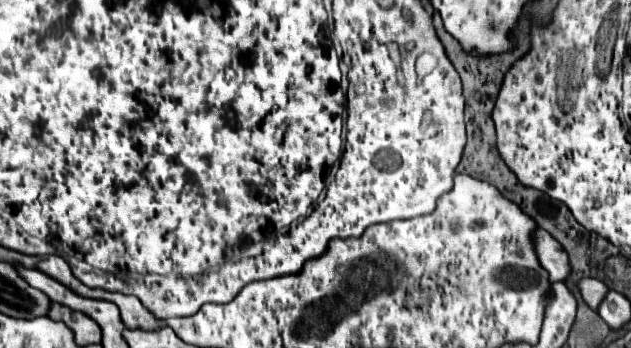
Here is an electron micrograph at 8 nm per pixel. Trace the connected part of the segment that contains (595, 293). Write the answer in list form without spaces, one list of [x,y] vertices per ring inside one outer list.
[[[582,278],[576,286],[578,286],[580,294],[582,294],[582,300],[584,300],[592,310],[598,308],[598,304],[602,302],[602,296],[608,292],[606,284],[602,284],[600,280],[594,280],[594,278]]]

